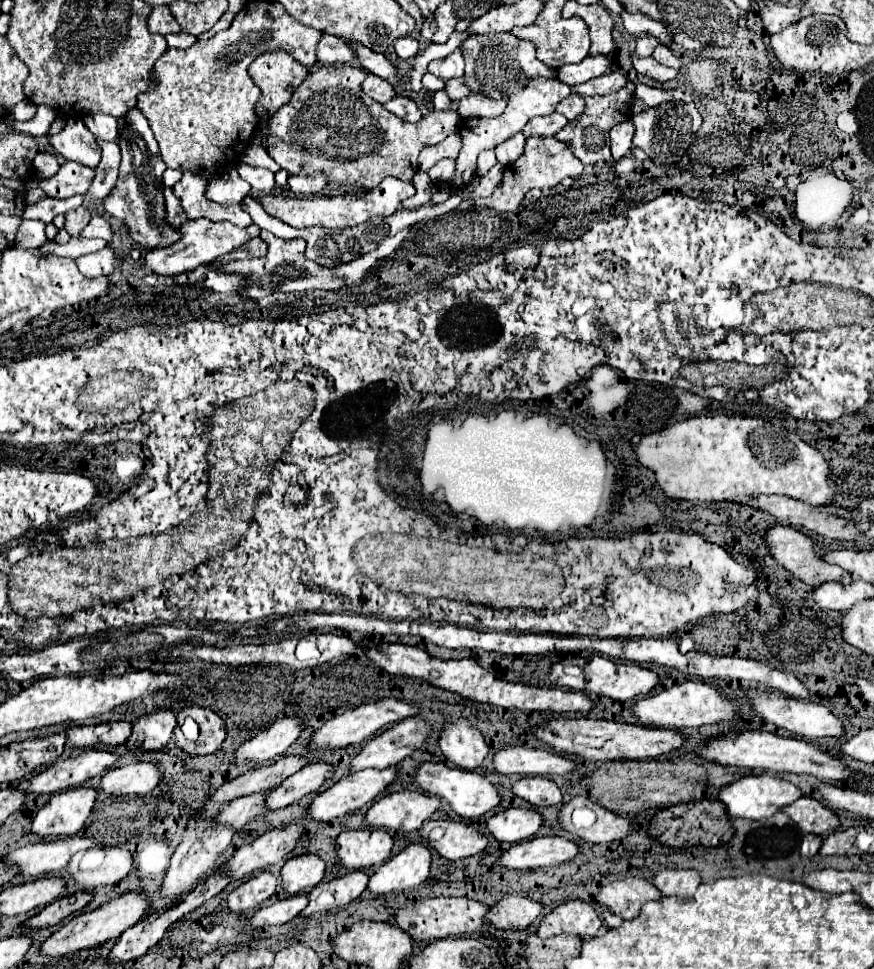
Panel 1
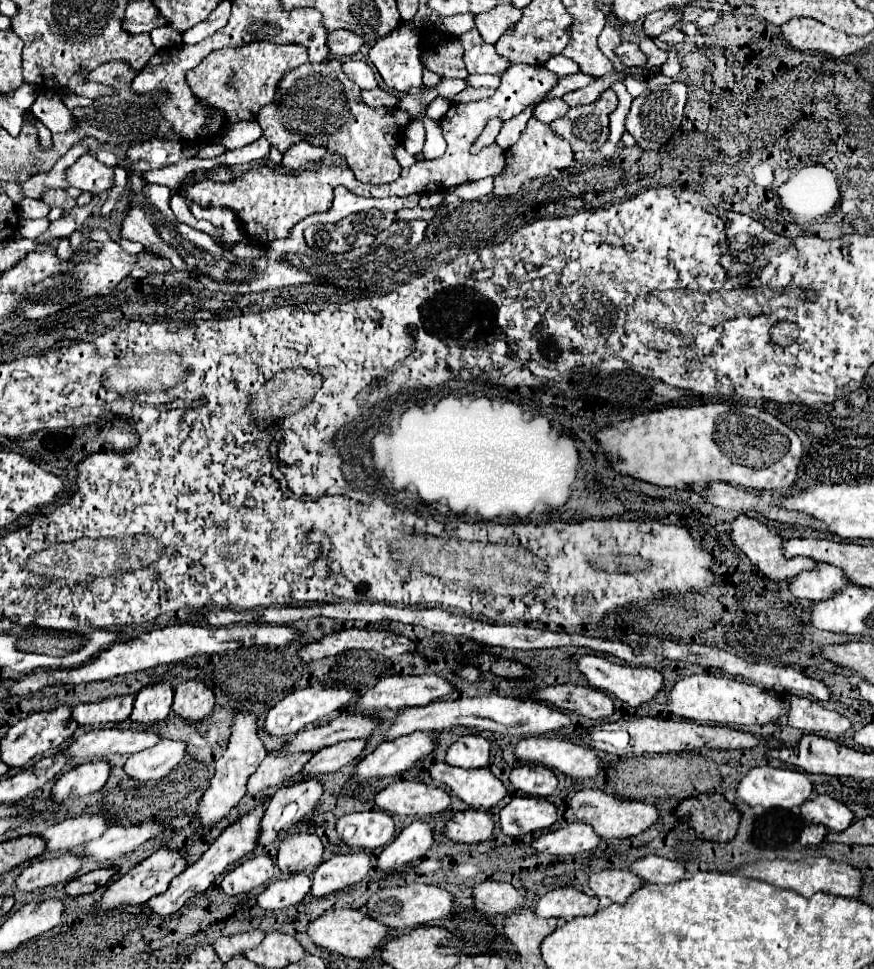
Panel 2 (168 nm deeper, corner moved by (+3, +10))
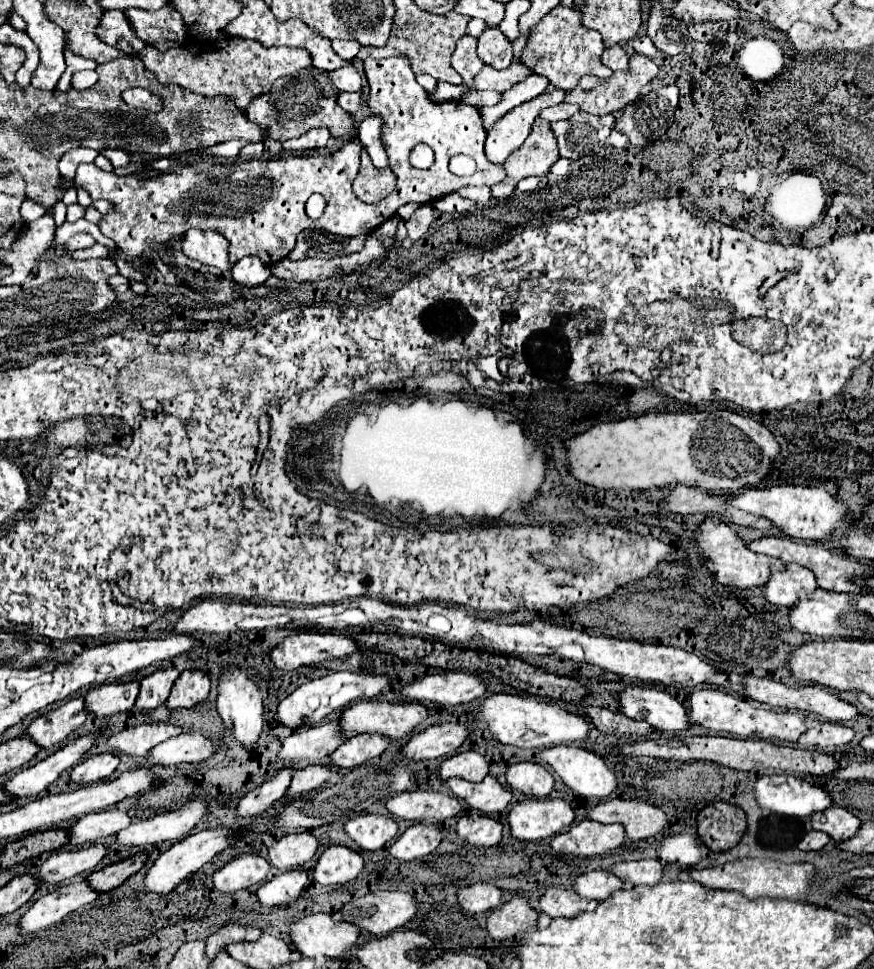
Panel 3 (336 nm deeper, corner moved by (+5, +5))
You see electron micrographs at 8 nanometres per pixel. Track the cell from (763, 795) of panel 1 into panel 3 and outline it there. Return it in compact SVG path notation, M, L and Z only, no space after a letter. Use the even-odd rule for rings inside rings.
M765 775L755 783L757 803L787 817L811 817L833 805L833 799L821 787L793 775Z

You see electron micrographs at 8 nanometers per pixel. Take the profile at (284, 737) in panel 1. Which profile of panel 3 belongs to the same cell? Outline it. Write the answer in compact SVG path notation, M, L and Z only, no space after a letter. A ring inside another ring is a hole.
M337 671L337 673L325 675L325 677L313 679L305 685L301 685L299 689L295 689L287 699L283 699L279 703L279 709L277 709L279 721L293 731L297 731L305 725L317 725L327 715L331 715L347 705L353 705L357 701L379 695L391 683L393 683L393 677L389 677L389 675L369 675L369 673L365 675L365 673L351 673L351 671Z

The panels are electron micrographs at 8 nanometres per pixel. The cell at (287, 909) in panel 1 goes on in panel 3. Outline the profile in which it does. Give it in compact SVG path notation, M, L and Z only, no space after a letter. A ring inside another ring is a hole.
M291 869L279 875L273 875L257 889L257 897L263 907L275 907L279 903L295 901L305 889L309 875L305 869Z

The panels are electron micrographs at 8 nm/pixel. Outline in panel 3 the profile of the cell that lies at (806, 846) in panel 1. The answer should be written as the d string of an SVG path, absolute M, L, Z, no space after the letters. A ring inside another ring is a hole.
M809 831L801 841L799 841L799 849L803 851L817 851L817 849L823 849L827 843L831 841L831 837L823 831Z

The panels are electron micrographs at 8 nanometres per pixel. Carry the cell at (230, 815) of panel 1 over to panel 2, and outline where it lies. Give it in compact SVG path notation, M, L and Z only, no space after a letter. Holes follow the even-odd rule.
M275 752L269 754L255 774L247 780L247 794L257 796L257 792L263 792L267 788L273 788L277 784L285 784L295 774L301 772L301 766L311 758L313 754L285 754Z

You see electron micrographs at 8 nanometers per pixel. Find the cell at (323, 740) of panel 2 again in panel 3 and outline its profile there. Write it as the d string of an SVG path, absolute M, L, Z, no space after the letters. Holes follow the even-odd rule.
M359 701L343 711L339 725L347 735L381 733L391 739L401 739L425 721L429 709L415 701Z

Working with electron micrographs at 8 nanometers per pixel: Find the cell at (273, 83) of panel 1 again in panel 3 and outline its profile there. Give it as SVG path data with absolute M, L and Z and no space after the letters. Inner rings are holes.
M223 39L217 43L191 43L177 49L169 49L165 53L147 45L139 51L139 59L145 63L149 71L153 71L159 83L169 85L177 83L179 87L191 89L193 93L201 93L205 97L227 95L235 99L235 105L245 111L247 103L255 95L263 95L271 89L273 81L281 75L291 75L299 69L311 65L311 55L307 49L291 49L291 47L263 47L257 41L249 39Z

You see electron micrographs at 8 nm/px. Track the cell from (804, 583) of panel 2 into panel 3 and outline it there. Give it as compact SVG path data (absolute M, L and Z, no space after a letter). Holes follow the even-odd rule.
M789 563L783 571L771 571L767 585L763 585L763 597L779 607L789 607L795 603L799 591L815 591L817 583L811 571Z

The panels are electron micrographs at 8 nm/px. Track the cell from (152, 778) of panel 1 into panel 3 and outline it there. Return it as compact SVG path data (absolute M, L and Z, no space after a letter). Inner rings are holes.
M187 731L153 747L149 753L149 763L161 767L171 767L179 763L199 763L213 757L217 749L219 741L207 739L197 731Z

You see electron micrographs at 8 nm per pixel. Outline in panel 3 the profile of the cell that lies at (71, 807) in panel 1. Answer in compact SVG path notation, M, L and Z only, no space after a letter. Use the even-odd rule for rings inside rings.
M101 753L101 755L93 755L85 761L81 761L79 765L75 765L71 779L79 785L89 785L89 783L97 783L103 779L109 779L111 773L117 769L119 765L119 757L113 753Z

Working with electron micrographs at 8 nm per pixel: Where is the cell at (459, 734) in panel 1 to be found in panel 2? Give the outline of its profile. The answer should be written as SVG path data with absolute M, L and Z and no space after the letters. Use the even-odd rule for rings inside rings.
M465 734L449 746L445 762L461 768L483 768L489 762L489 742L479 734Z

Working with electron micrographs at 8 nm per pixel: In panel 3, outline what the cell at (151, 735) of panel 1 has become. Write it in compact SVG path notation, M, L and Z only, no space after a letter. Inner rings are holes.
M175 667L159 669L159 671L147 675L141 681L141 691L137 695L135 707L139 707L139 709L155 709L155 707L163 705L167 695L171 693L171 687L173 687L177 677L179 677L179 671Z

